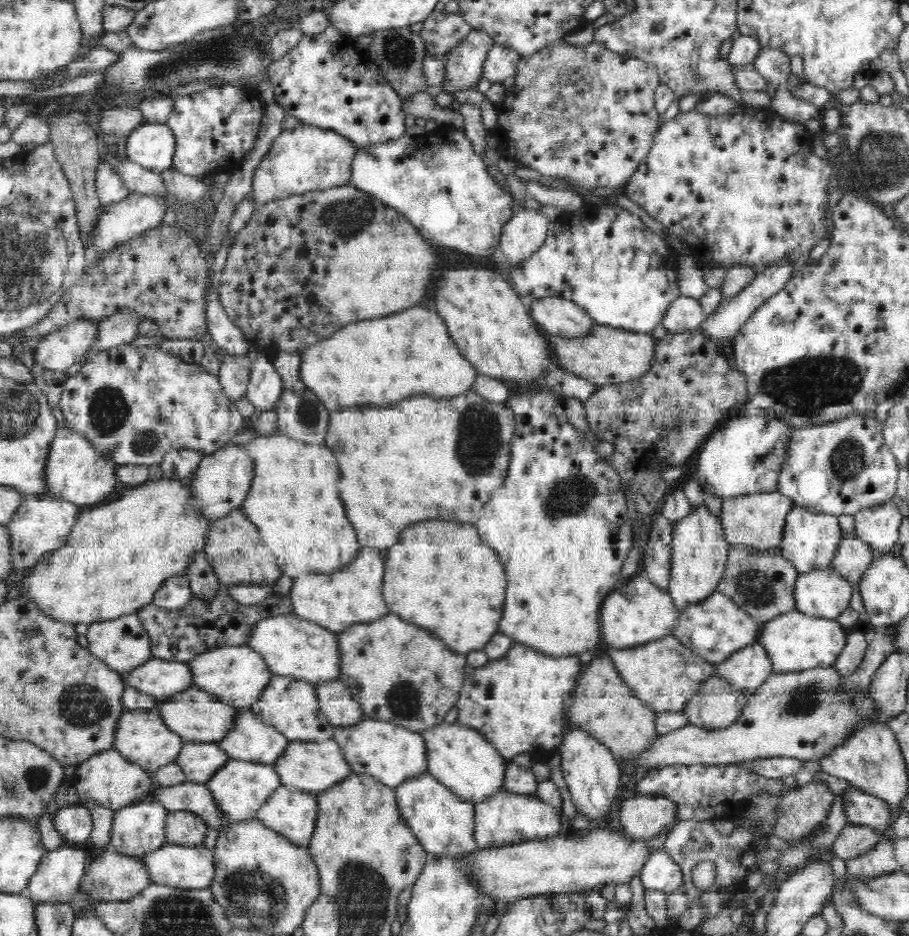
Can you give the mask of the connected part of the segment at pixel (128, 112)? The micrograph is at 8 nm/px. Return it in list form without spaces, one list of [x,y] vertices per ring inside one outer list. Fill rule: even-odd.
[[[114,107],[100,113],[98,118],[98,133],[100,135],[114,134],[117,137],[129,135],[132,130],[145,122],[138,108]]]

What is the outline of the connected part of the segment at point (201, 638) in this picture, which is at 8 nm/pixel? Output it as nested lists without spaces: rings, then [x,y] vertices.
[[[223,588],[211,601],[193,595],[189,604],[182,609],[164,610],[148,603],[135,613],[150,636],[152,658],[188,663],[207,650],[244,645],[257,622],[278,615],[288,615],[292,610],[293,603],[289,595],[282,597],[272,592],[268,598],[262,599],[262,602],[243,605],[227,596]]]

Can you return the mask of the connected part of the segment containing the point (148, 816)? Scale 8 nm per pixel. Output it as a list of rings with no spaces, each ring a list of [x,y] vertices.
[[[149,796],[115,811],[111,828],[112,849],[117,854],[140,857],[162,848],[166,844],[165,820],[169,810],[156,798]]]

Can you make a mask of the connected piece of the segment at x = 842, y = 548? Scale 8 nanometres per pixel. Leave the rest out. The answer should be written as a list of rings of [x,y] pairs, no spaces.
[[[843,538],[838,544],[837,553],[831,568],[850,583],[859,583],[868,565],[876,556],[870,544],[860,538]]]

